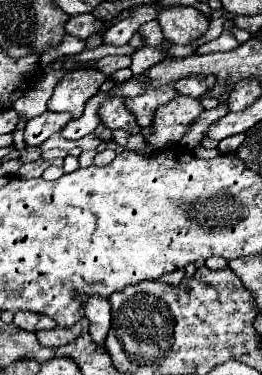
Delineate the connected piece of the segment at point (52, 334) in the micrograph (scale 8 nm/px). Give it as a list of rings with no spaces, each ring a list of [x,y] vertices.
[[[82,318],[72,328],[52,328],[52,330],[46,330],[46,332],[36,332],[36,336],[38,336],[42,346],[58,348],[58,346],[64,346],[64,344],[70,344],[76,336],[86,334],[86,332],[88,332],[88,320]]]

